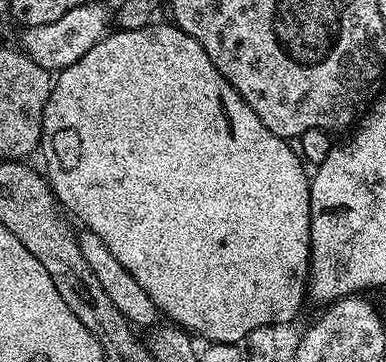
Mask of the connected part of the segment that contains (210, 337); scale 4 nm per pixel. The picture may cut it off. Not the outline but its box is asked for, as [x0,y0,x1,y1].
[39,22,312,345]

